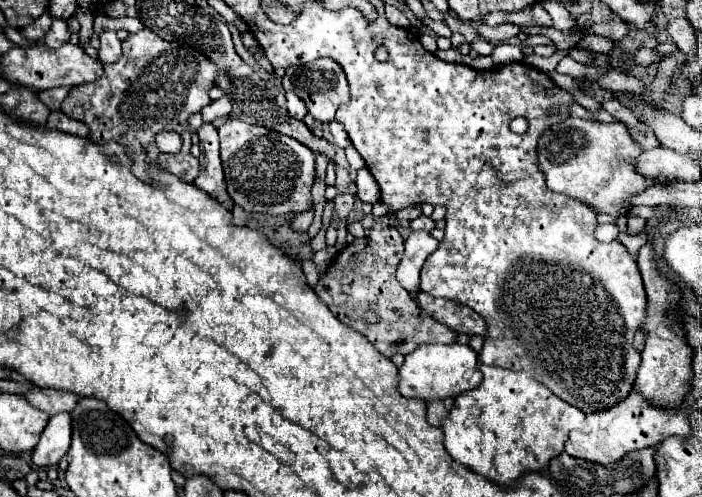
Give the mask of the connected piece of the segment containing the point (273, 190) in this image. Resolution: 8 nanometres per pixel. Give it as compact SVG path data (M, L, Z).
M232 118L218 128L218 134L220 134L220 154L222 154L226 188L234 204L242 206L244 212L262 212L270 216L296 214L296 212L310 210L312 206L310 188L314 182L314 152L310 148L306 148L294 138L272 132L264 126L252 126Z

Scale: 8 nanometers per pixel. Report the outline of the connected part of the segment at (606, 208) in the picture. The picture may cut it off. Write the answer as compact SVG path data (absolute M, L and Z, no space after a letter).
M568 118L544 130L538 140L538 162L546 174L546 186L614 218L626 216L624 204L628 204L628 196L648 188L648 180L636 172L636 156L640 152L642 148L632 140L622 122L602 124L596 120Z

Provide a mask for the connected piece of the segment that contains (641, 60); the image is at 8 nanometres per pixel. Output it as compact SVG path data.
M640 48L640 50L634 52L634 62L636 62L638 66L648 66L648 64L658 62L658 60L662 60L662 56L658 56L658 54L656 54L654 50L650 50L650 48Z

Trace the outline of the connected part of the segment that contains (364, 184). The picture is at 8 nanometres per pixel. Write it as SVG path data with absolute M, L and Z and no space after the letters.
M368 168L358 170L356 186L358 186L358 198L360 198L362 202L376 204L376 202L380 200L380 188L378 188L378 182L374 180L374 176L370 174Z

